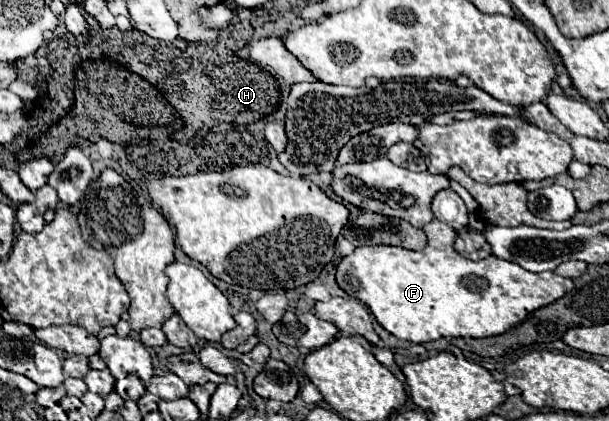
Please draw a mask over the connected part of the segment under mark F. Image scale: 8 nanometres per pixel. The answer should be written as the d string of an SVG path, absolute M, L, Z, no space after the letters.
M431 221L423 227L427 233L427 247L421 251L409 251L403 247L357 247L351 255L343 257L337 265L337 283L347 293L363 301L381 327L385 327L389 333L393 333L397 339L413 341L413 343L427 343L435 341L439 337L451 339L451 337L491 337L501 335L515 323L523 321L531 311L549 305L563 295L567 295L573 289L573 281L567 277L561 277L557 273L545 271L545 273L531 273L519 267L517 263L499 259L495 255L471 261L465 259L455 251L455 239L457 231L441 221Z

